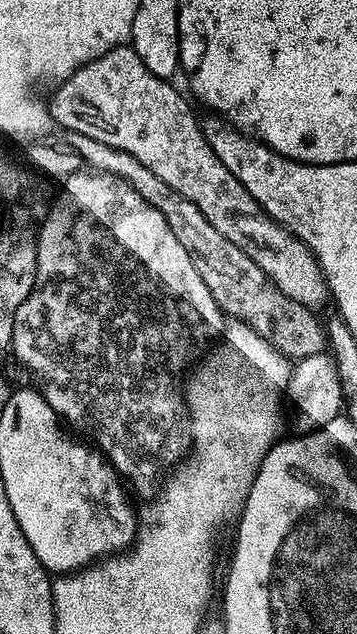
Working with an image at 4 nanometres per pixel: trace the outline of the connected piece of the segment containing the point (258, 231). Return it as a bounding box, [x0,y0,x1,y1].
[49,45,293,250]

